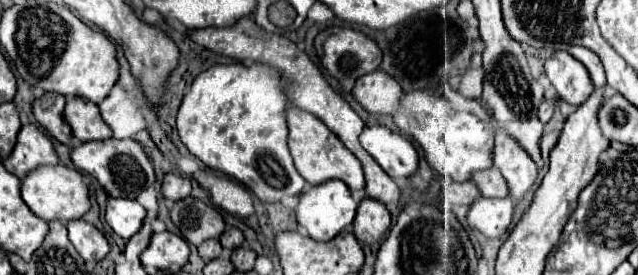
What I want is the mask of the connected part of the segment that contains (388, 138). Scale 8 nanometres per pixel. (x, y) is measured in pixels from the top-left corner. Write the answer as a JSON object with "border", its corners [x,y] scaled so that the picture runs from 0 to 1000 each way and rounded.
{"border":[[[574,458],[564,487],[564,524],[611,647],[639,647],[655,618],[655,560],[649,531],[605,458]]]}

